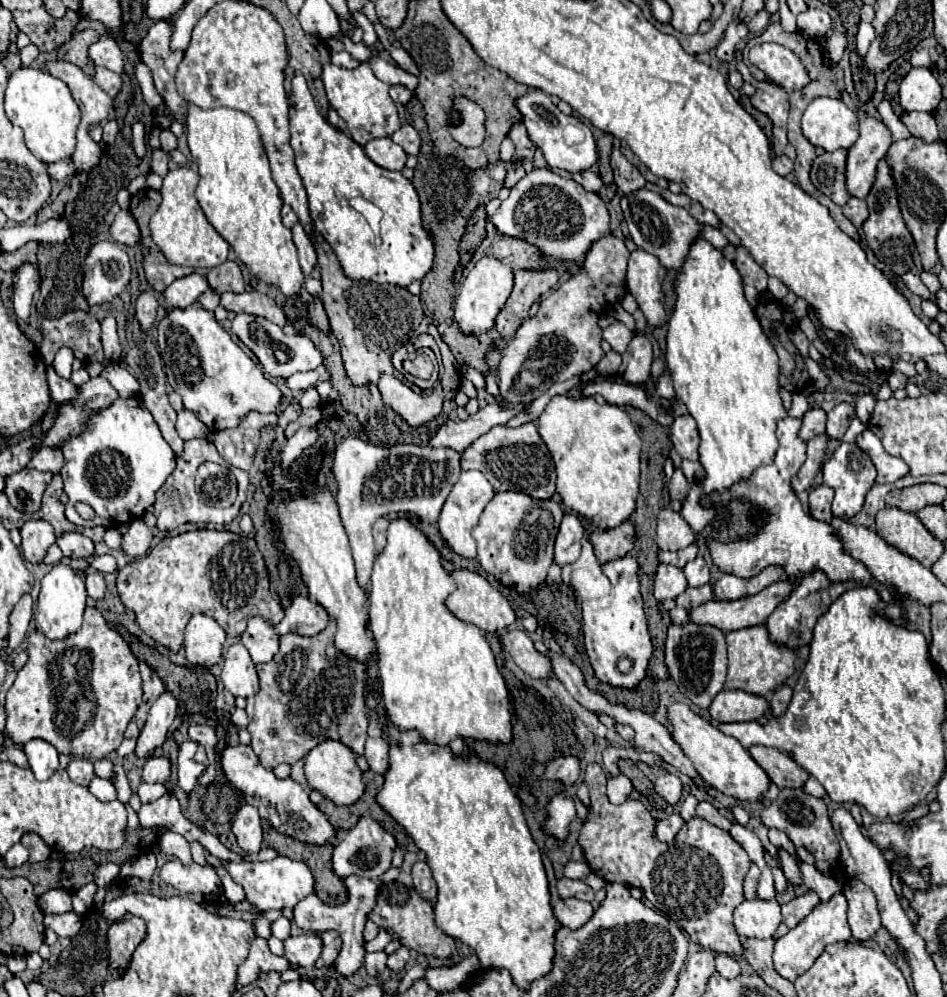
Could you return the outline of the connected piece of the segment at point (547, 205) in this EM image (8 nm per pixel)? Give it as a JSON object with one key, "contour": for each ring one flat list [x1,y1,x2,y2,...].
{"contour":[[549,169,527,173,491,217,501,235,531,243,549,263,583,263,591,245,609,233,609,221,611,215,597,193,589,193,577,181,563,179]]}

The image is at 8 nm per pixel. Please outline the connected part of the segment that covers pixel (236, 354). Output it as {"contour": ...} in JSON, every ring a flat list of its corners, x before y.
{"contour":[[199,303,185,309,171,309,157,325,157,331,169,385,183,397,185,409,195,411,209,431,237,427,251,411,283,413,285,397,279,387,261,373,231,335,215,321,213,313,205,311]]}

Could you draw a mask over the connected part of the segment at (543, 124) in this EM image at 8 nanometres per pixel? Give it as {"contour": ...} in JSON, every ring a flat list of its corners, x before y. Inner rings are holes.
{"contour":[[537,89,531,95,521,97,517,101,517,107,519,107,521,115,523,115,523,123,525,123,527,131,529,131,529,139,543,151,549,167,557,167,557,169,565,169,569,173,577,173,577,171,585,171,585,169,589,169,591,165,597,163,599,155,597,155,597,147,595,147,595,139,591,135,591,129,583,121,579,121,577,117,561,113,547,93],[567,127,579,129,579,135,573,137,571,143,565,137],[581,131,583,131,583,137,581,137]]}

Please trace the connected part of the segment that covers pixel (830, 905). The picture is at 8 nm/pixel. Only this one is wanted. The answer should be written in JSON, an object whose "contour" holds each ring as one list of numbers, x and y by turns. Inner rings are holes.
{"contour":[[841,891,841,893,835,893,829,901,821,901,819,905,815,905,813,911,805,919,801,919,801,923,797,927,789,929,787,935,783,935,781,939,775,941,775,951,773,951,775,971,785,979,795,981,799,975,803,975,815,963,815,959,823,953,825,945,849,941,849,939,851,939,851,931,849,931,849,923,847,923,847,899]]}

